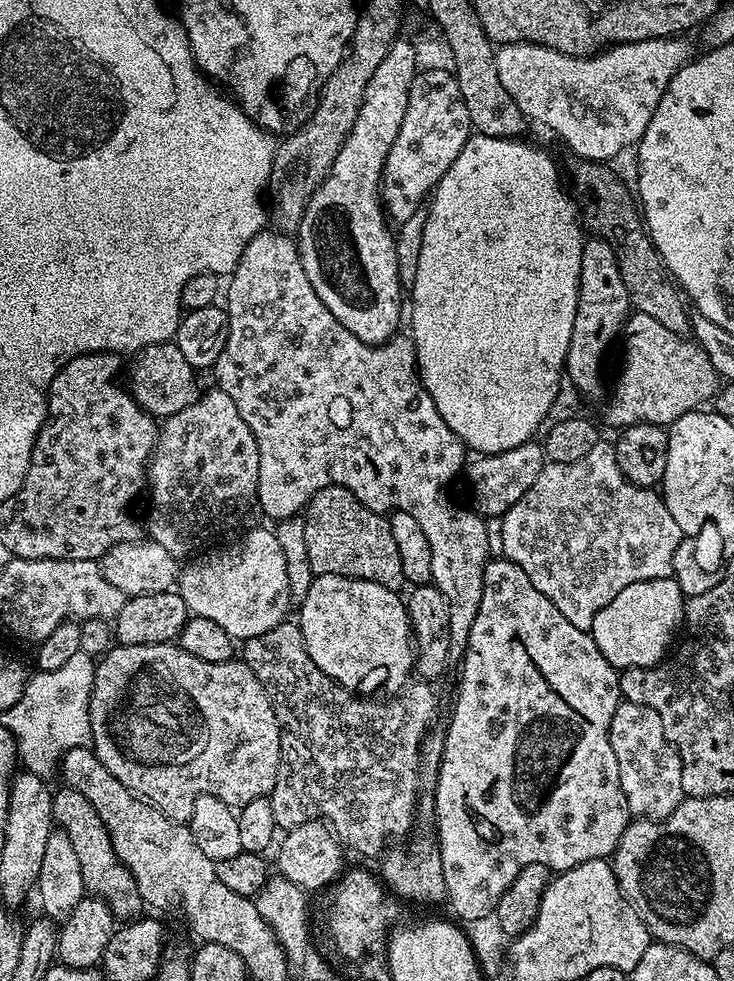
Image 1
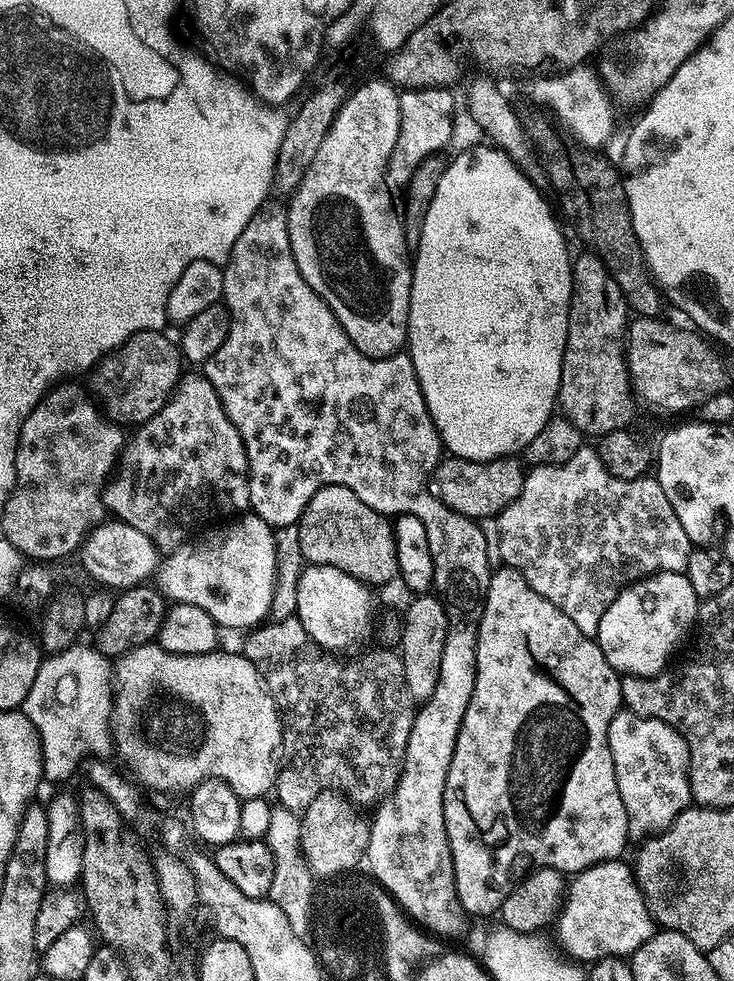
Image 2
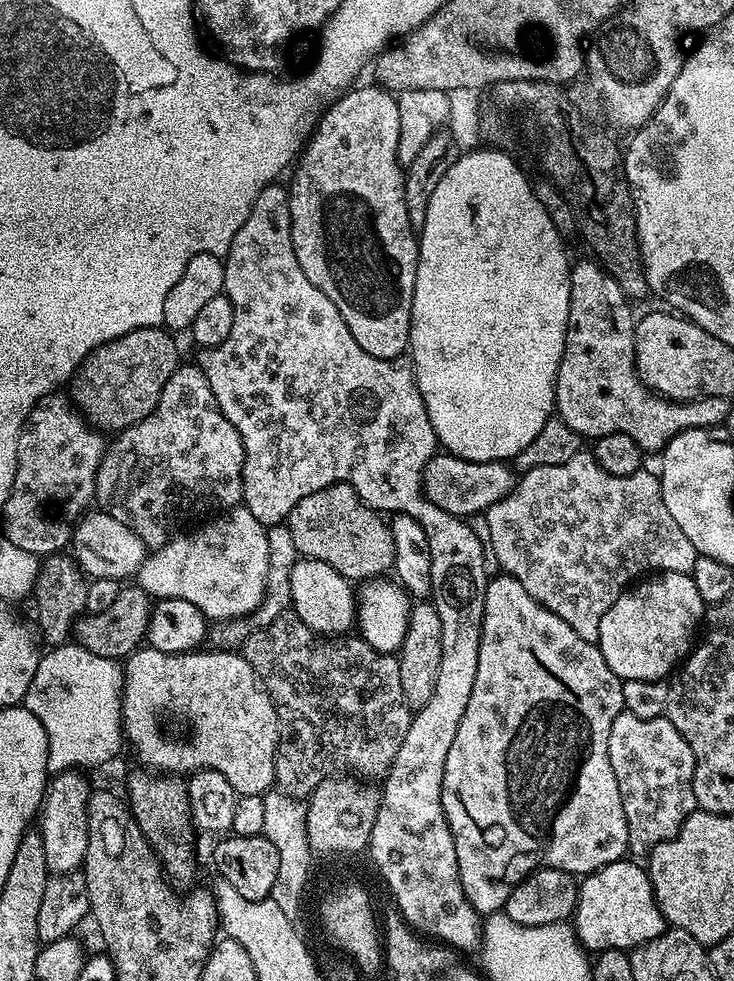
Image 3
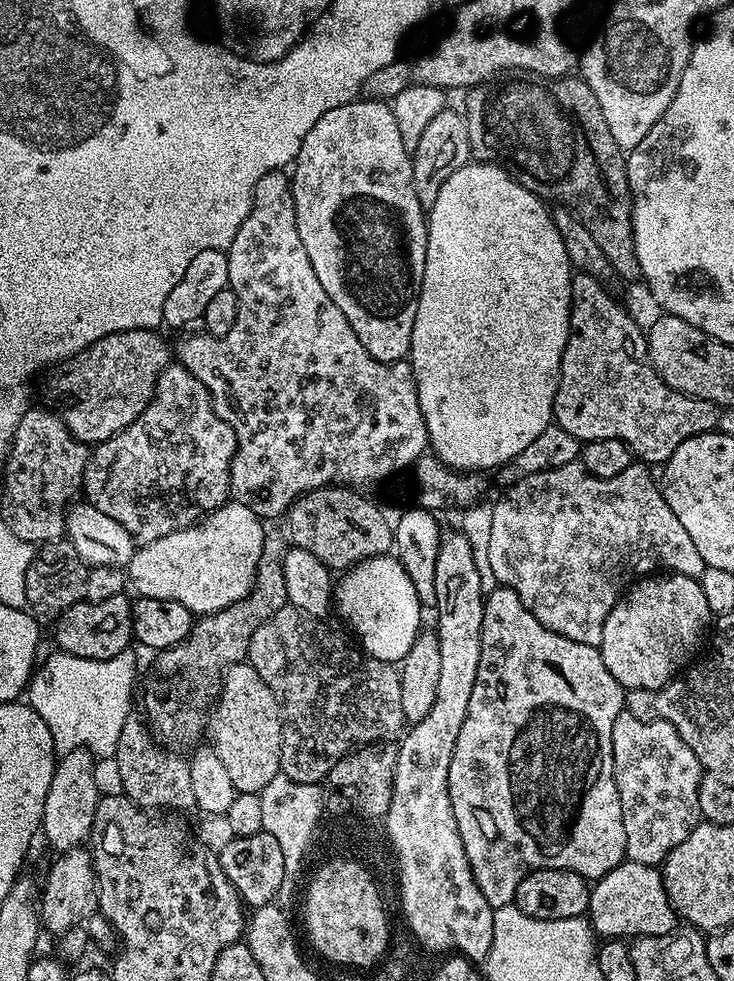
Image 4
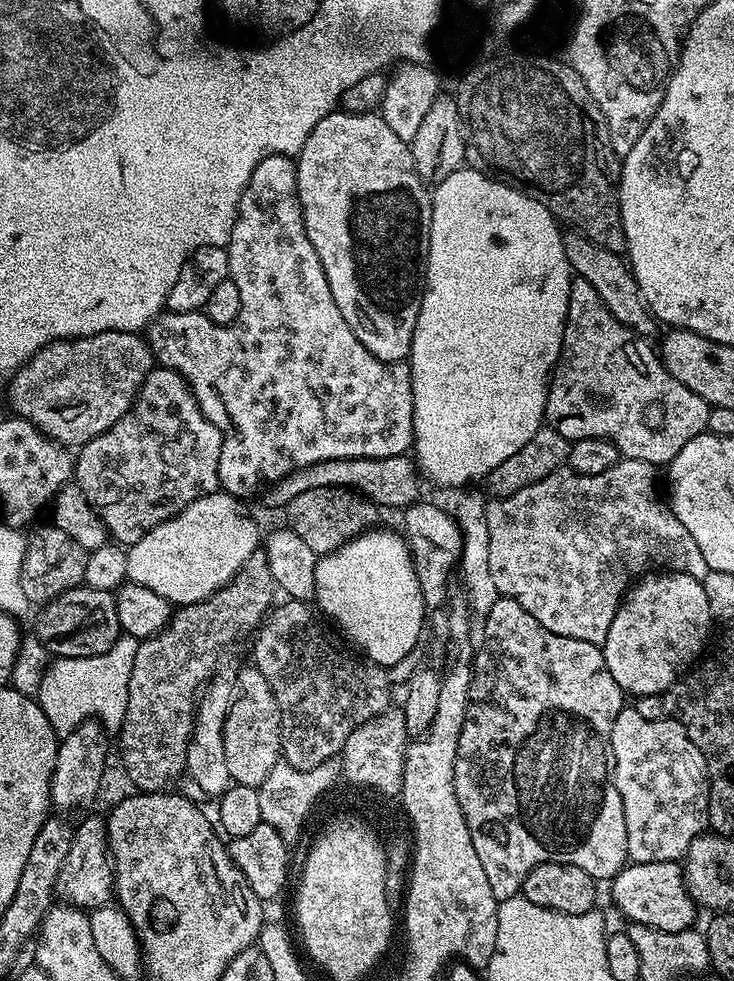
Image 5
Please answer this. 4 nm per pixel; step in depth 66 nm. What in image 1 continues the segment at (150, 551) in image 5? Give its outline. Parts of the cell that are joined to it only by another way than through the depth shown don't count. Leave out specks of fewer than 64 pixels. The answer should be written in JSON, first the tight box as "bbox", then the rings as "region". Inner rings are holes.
{"bbox":[178,527,290,642],"region":[[[249,527],[241,535],[245,535],[241,540],[213,552],[205,551],[200,554],[205,556],[197,555],[188,562],[193,564],[185,563],[179,569],[178,591],[189,613],[218,622],[218,626],[222,626],[222,630],[226,630],[236,642],[266,634],[267,630],[283,623],[290,605],[289,576],[282,546],[273,529],[256,527]]]}

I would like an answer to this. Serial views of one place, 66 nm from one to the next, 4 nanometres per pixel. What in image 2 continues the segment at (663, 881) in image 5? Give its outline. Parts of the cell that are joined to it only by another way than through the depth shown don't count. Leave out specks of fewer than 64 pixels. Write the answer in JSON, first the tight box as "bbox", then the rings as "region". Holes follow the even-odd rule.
{"bbox":[554,859,654,962],"region":[[[623,859],[607,860],[571,877],[554,928],[556,926],[556,936],[560,939],[561,946],[573,956],[569,956],[573,961],[595,962],[607,956],[628,958],[638,950],[638,946],[642,946],[642,942],[646,942],[652,936],[654,931],[652,915],[649,914],[640,886],[636,883],[633,869],[629,865],[627,868],[624,863]]]}

